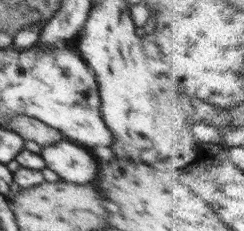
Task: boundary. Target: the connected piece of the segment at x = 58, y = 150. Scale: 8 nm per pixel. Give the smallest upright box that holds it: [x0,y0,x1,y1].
[40,140,98,183]

